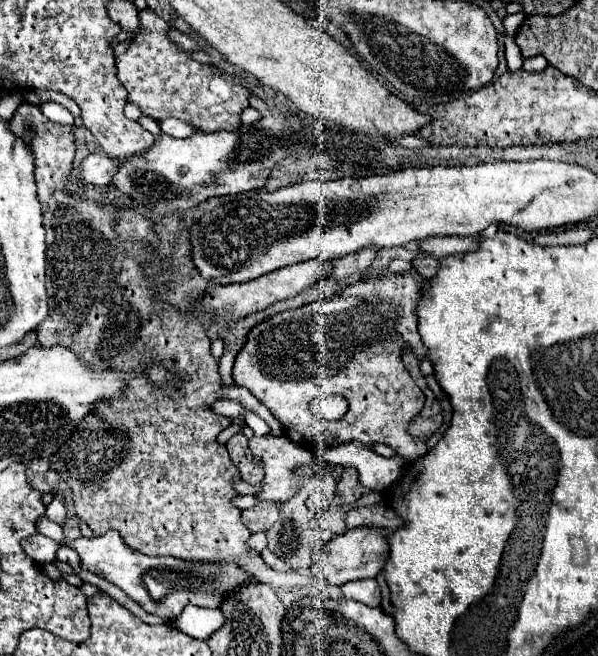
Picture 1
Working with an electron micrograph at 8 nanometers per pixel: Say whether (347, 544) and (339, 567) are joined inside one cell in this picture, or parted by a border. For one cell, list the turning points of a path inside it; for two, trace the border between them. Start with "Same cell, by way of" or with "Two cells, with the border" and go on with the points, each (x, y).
Same cell, by way of (351, 559)

